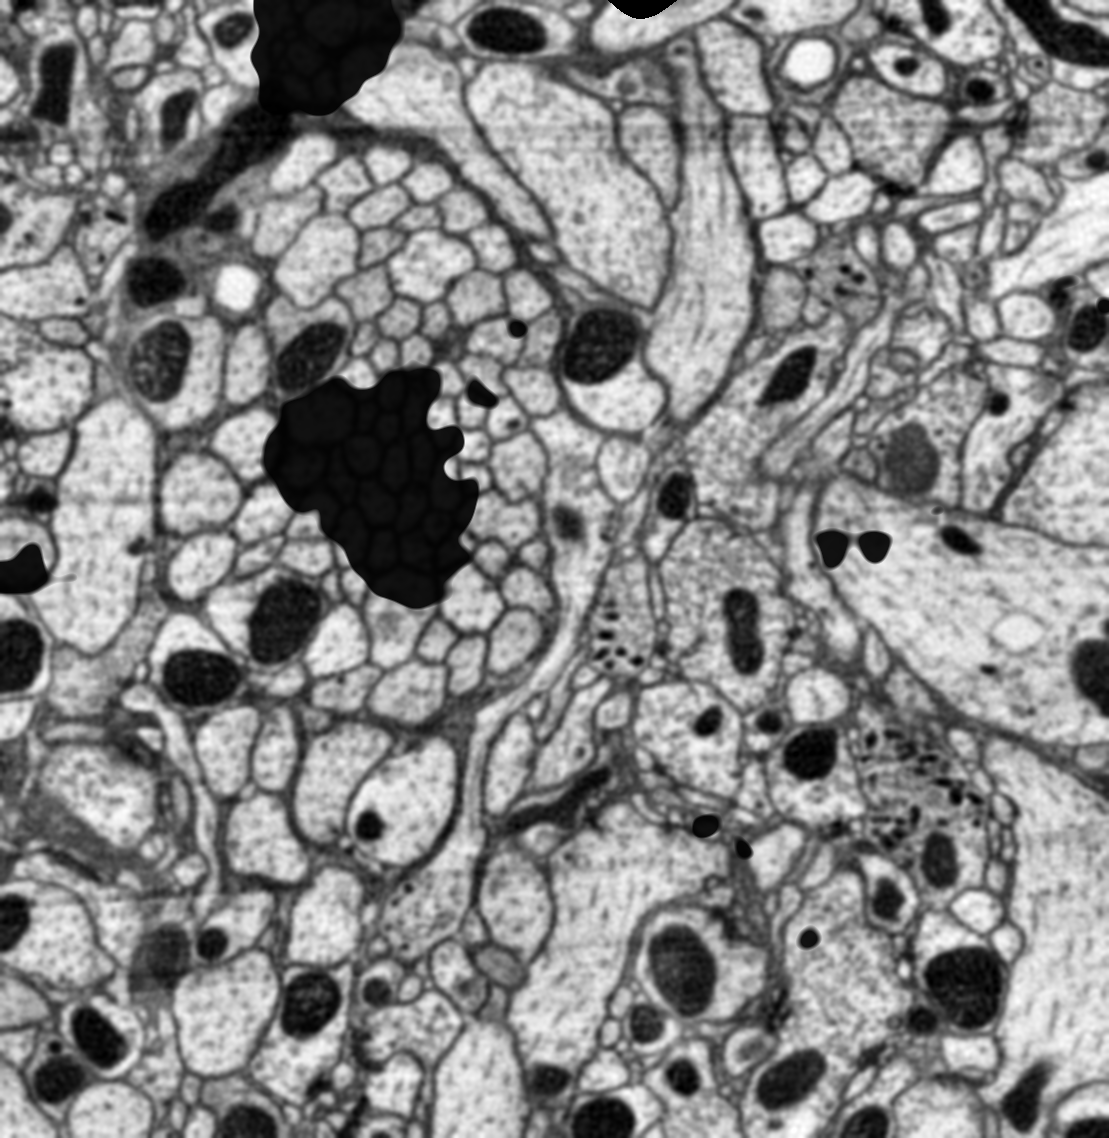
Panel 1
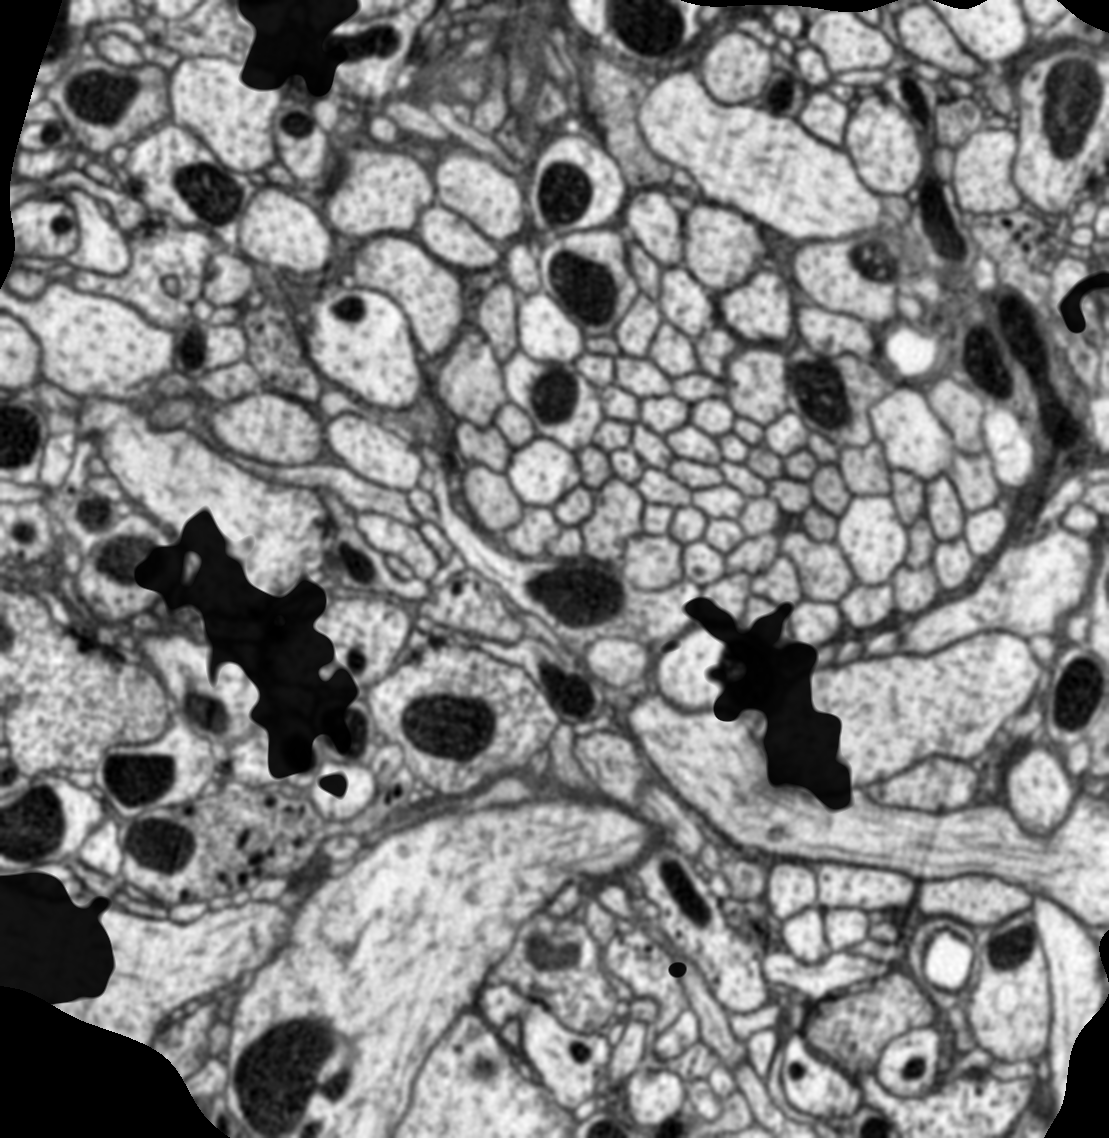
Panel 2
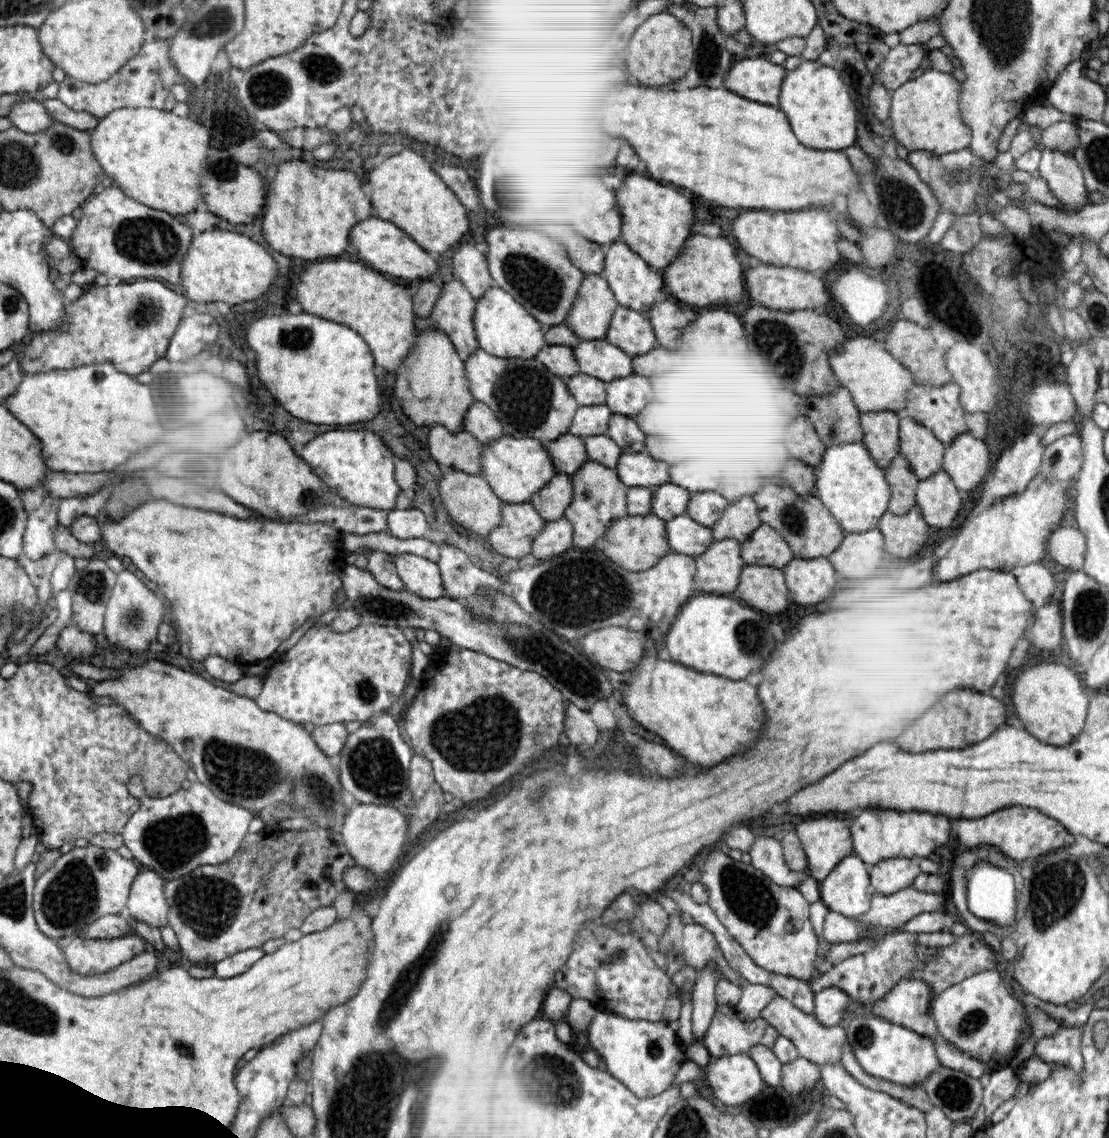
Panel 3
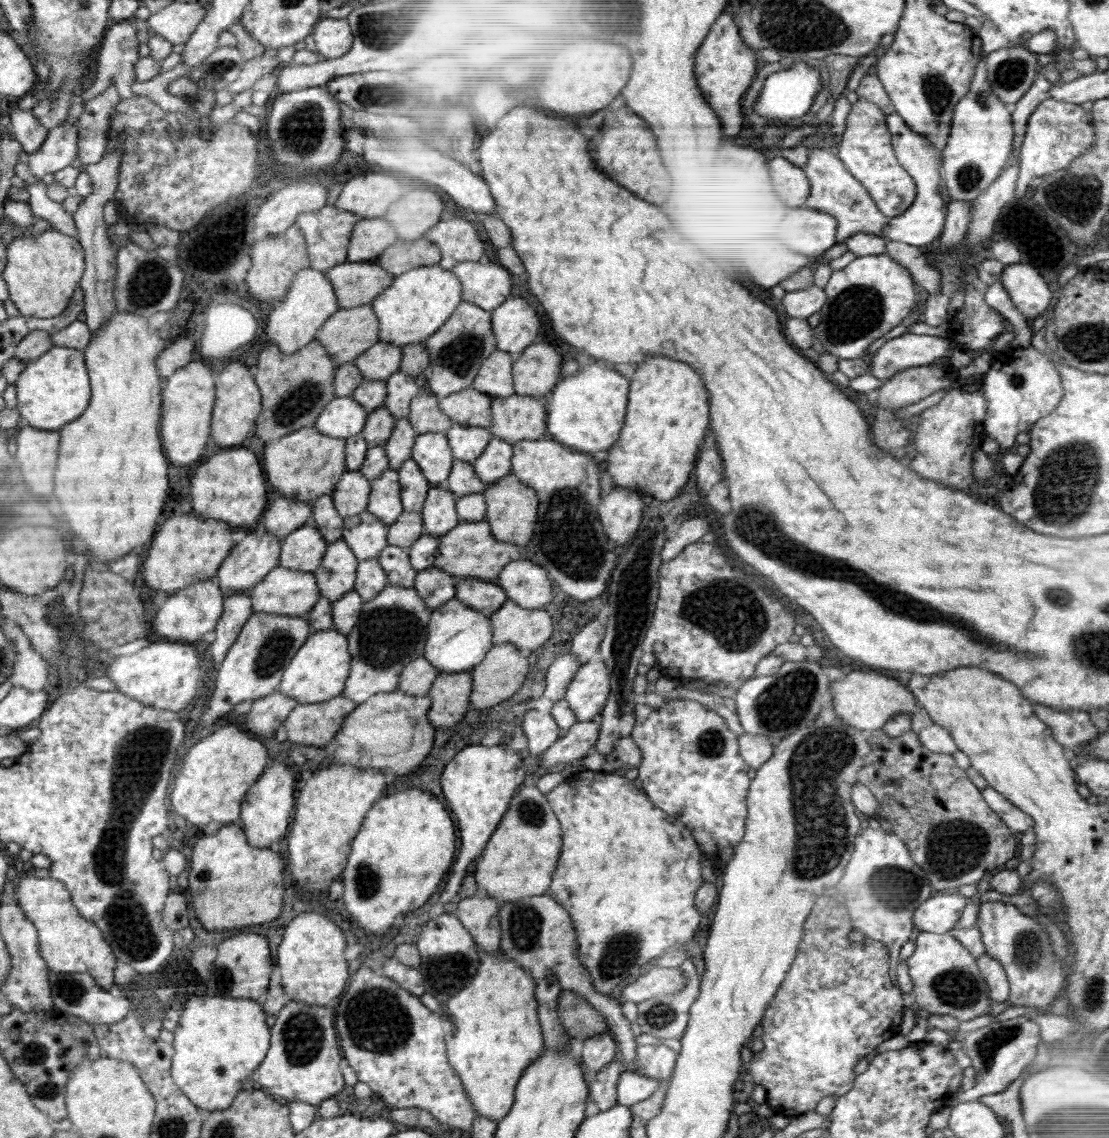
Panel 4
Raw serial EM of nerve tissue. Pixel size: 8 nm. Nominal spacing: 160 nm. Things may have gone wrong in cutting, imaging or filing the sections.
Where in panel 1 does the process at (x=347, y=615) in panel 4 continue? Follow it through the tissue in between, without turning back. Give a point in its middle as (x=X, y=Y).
(x=355, y=582)

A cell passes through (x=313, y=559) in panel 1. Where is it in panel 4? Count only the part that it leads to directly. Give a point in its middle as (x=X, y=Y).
(x=288, y=592)

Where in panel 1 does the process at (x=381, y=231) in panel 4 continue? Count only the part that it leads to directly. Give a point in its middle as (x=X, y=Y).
(x=380, y=209)

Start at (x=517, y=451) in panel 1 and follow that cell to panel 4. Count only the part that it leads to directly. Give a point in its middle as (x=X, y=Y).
(x=511, y=507)

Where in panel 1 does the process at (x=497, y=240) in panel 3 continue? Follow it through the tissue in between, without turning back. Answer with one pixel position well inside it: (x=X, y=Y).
(x=270, y=618)

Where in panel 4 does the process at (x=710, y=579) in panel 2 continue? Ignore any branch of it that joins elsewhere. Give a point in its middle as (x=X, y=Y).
(x=495, y=464)

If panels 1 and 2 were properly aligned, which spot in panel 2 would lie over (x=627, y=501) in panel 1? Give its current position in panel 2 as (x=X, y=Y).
(x=596, y=659)

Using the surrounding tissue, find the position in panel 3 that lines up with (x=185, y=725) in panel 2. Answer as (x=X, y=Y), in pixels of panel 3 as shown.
(x=211, y=776)

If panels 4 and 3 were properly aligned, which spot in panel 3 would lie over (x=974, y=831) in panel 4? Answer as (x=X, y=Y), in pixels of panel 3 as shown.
(x=222, y=936)

